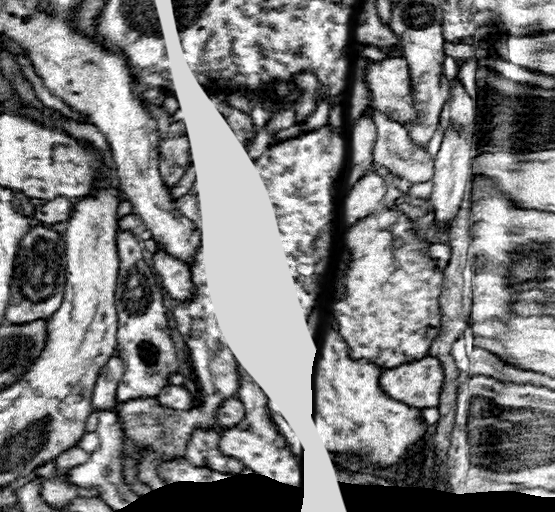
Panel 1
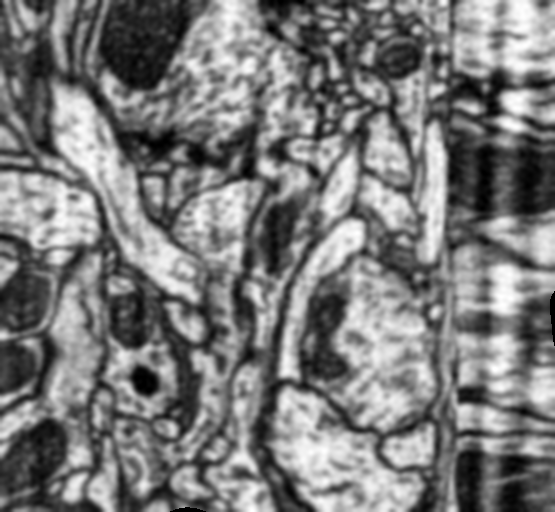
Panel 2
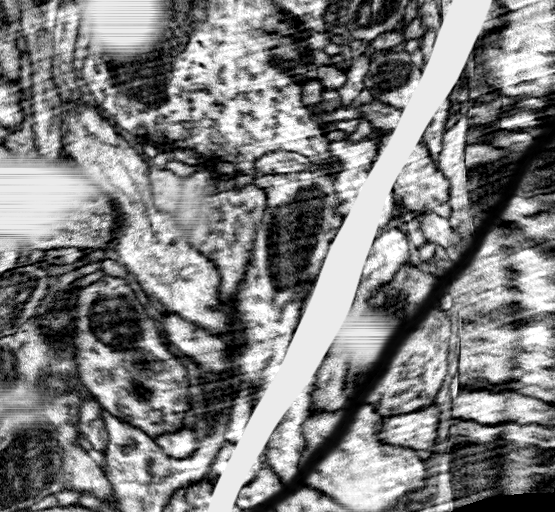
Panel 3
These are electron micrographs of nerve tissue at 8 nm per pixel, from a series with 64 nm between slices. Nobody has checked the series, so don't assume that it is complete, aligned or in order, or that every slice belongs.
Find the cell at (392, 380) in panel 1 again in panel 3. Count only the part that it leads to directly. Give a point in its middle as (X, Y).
(417, 429)

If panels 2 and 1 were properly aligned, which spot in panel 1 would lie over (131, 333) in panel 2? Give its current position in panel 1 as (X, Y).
(136, 305)

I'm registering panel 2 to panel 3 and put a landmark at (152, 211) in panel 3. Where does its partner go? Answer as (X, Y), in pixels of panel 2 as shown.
(143, 215)

